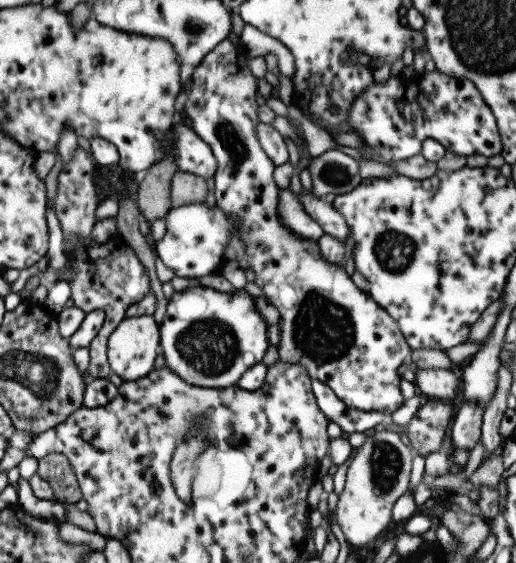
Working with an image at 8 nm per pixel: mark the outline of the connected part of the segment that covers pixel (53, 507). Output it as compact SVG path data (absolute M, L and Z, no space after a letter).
M21 477L18 480L16 492L19 494L16 502L19 503L29 515L35 516L35 518L44 518L45 520L56 518L63 523L66 522L65 512L67 512L67 510L65 509L65 504L57 500L38 499L33 494L31 485L27 479Z

